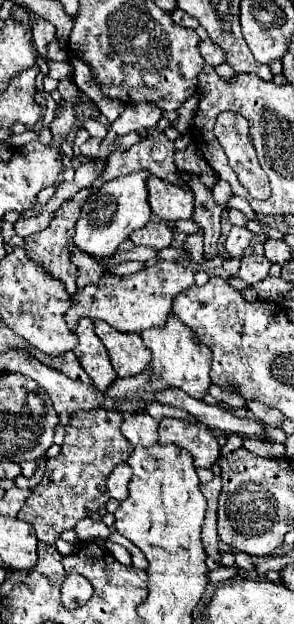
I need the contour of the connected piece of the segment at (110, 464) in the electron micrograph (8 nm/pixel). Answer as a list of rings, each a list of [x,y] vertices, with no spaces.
[[[91,410],[77,412],[65,426],[67,434],[63,440],[63,450],[57,458],[47,460],[47,472],[39,486],[33,488],[25,506],[17,514],[19,520],[29,522],[35,528],[39,542],[55,544],[61,532],[71,530],[81,518],[95,514],[111,498],[105,482],[115,464],[127,462],[133,452],[133,444],[121,434],[123,416],[119,412]]]

